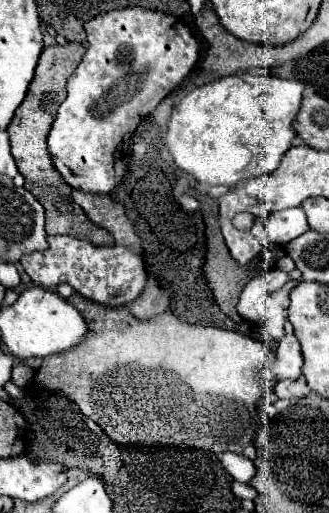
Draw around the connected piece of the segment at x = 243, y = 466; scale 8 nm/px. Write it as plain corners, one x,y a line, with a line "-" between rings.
225,452
221,456
223,468
237,480
237,482
249,482
255,476
256,468
254,462
241,456
241,454
233,454
233,452

